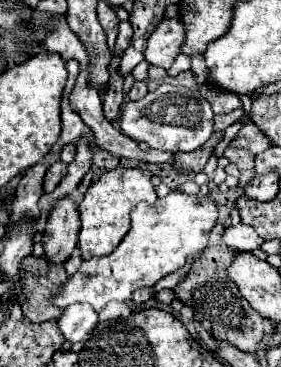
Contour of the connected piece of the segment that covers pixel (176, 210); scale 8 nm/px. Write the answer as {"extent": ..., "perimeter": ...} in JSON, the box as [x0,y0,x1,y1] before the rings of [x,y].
{"extent":[49,191,217,311],"perimeter":[[[181,191],[157,199],[155,205],[139,203],[131,211],[131,229],[117,249],[103,257],[93,257],[67,277],[67,283],[49,299],[49,303],[65,309],[71,303],[87,303],[101,311],[109,301],[129,301],[131,293],[139,287],[153,287],[161,277],[181,269],[185,259],[197,255],[207,247],[209,233],[217,221],[215,201],[207,195],[197,199]]]}

